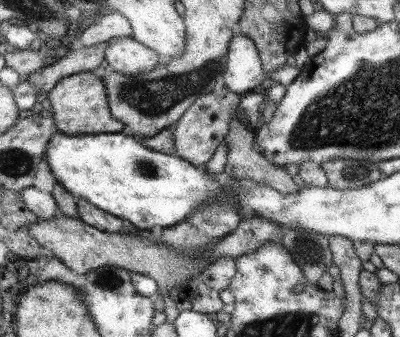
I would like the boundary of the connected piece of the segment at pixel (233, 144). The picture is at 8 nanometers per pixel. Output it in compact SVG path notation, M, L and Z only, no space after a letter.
M237 117L231 123L228 129L226 139L226 165L223 168L223 177L230 179L235 178L240 181L248 181L256 185L266 185L283 194L293 194L297 192L298 187L294 185L294 178L286 173L285 169L276 167L269 163L268 159L255 148L254 132L246 128Z

